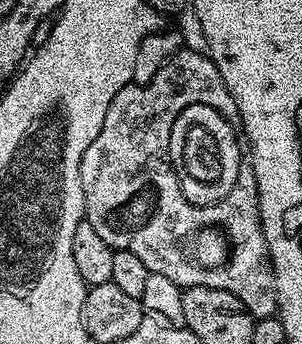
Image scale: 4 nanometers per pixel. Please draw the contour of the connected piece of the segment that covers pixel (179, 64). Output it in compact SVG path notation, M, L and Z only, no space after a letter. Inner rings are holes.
M181 48L163 63L149 83L130 84L118 92L107 108L107 116L103 116L103 128L99 128L99 136L95 136L87 152L83 152L81 183L85 197L84 221L89 222L91 228L95 228L95 232L99 232L99 236L103 236L103 240L107 240L107 244L114 250L135 252L135 256L139 256L139 260L147 264L149 273L167 276L167 280L175 280L175 284L182 288L223 288L223 292L235 295L248 308L254 319L274 317L277 314L277 281L265 233L261 227L259 196L252 161L242 161L235 188L231 188L231 192L216 206L196 206L187 201L181 191L177 173L173 171L173 161L169 158L171 128L179 112L183 112L183 108L191 104L217 107L233 130L241 130L239 108L235 108L235 100L231 92L227 92L227 84L223 84L219 68L215 68L212 58L202 51L200 54L197 50ZM210 224L219 224L228 239L228 261L213 269L205 269L193 260L181 262L181 238L188 239L191 232Z

